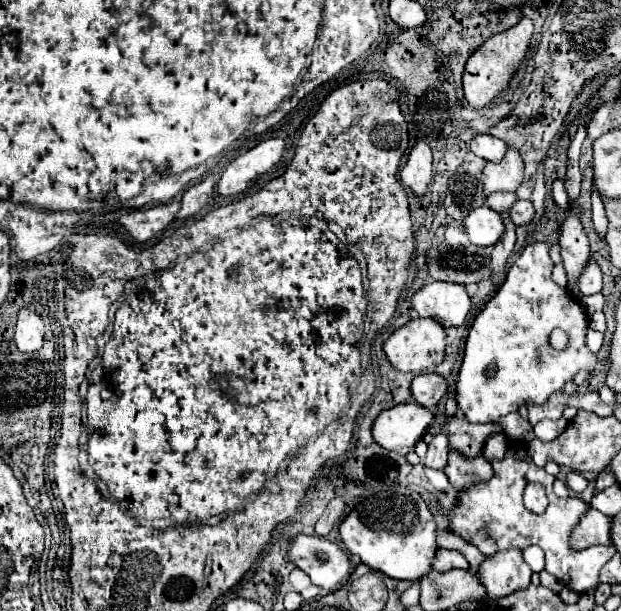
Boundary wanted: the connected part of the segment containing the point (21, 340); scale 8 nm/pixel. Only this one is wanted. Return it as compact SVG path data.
M22 309L18 313L18 323L16 323L16 347L20 353L36 353L44 345L44 323L42 319L28 311Z

